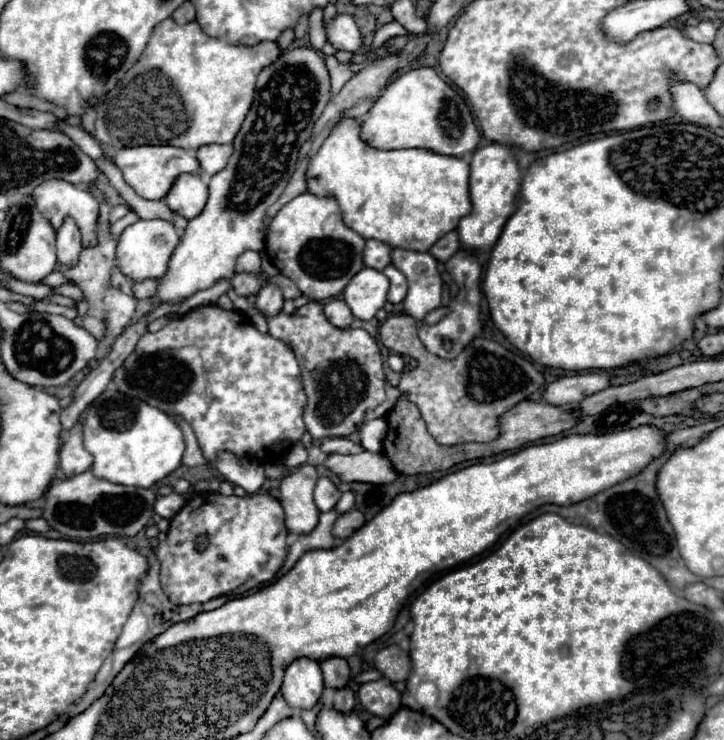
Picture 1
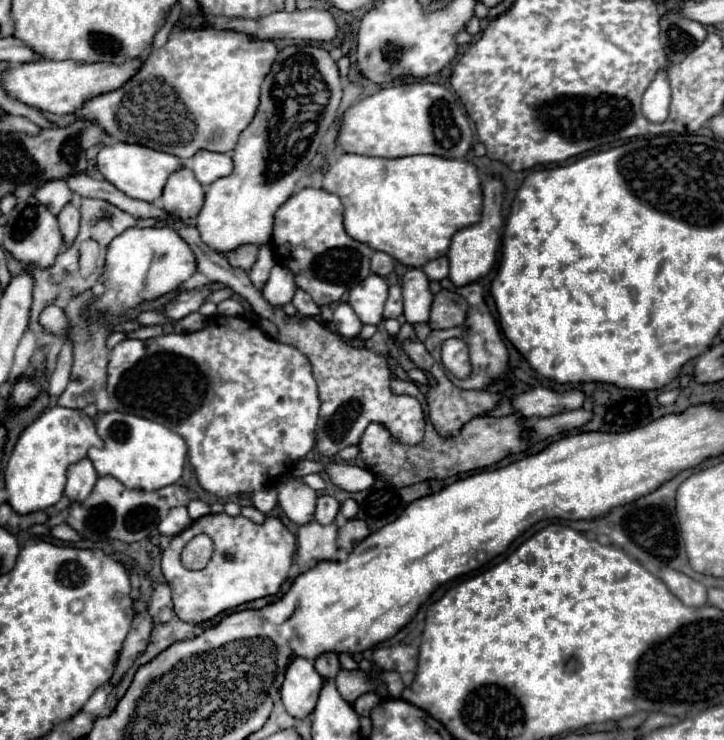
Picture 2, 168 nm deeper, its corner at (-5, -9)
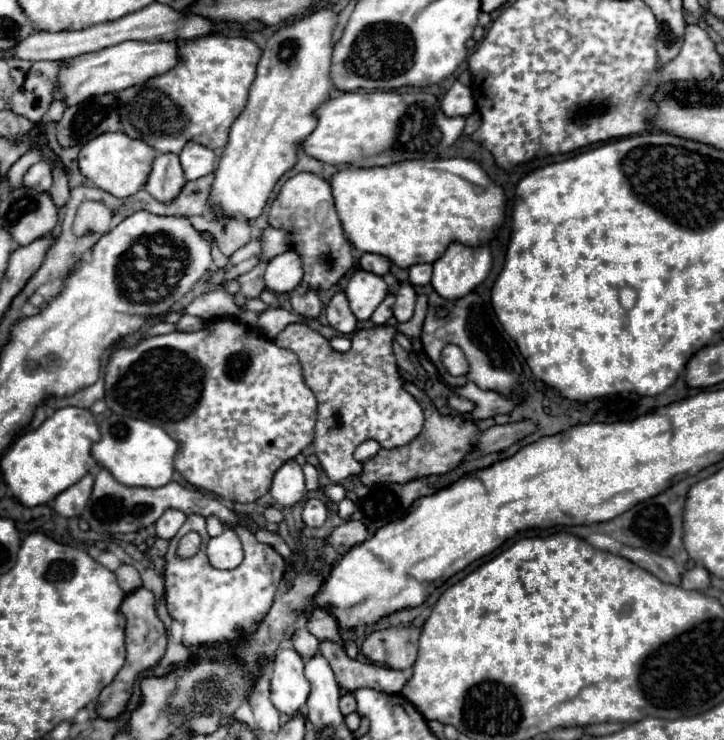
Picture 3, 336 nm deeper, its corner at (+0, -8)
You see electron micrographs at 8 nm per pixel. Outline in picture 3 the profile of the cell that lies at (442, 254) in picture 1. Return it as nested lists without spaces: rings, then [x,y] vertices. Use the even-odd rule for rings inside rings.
[[[422,263],[422,265],[412,265],[410,267],[410,283],[412,285],[426,285],[432,279],[432,265]]]

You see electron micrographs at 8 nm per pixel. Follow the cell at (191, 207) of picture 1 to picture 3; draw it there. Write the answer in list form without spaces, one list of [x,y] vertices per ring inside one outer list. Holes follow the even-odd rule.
[[[164,153],[156,157],[144,189],[160,203],[172,203],[182,193],[184,185],[186,185],[186,177],[178,155]]]

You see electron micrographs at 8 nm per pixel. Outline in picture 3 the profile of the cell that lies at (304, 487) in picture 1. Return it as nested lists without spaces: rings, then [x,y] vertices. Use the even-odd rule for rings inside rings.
[[[296,461],[284,463],[272,481],[270,495],[274,497],[276,503],[282,507],[294,507],[296,503],[306,499],[306,483],[304,483],[304,473],[302,467]]]

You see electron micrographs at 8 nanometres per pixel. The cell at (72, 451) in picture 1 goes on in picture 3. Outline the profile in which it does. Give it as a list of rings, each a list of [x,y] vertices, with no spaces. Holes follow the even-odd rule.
[[[84,475],[78,483],[74,483],[72,487],[68,487],[66,491],[62,491],[58,497],[56,497],[56,511],[62,515],[62,517],[76,517],[82,513],[90,493],[92,493],[92,475]]]

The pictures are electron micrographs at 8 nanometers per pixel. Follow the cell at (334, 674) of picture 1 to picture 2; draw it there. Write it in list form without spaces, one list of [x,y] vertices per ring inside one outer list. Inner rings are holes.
[[[333,652],[317,656],[313,664],[315,664],[315,670],[317,670],[323,678],[327,678],[327,680],[329,680],[329,678],[335,678],[335,676],[337,676],[337,672],[341,670],[339,658],[337,658],[337,654],[333,654]]]

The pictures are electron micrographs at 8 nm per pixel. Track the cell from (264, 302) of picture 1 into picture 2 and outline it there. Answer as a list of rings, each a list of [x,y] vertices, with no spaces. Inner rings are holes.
[[[273,266],[269,280],[263,286],[263,296],[273,306],[285,306],[291,302],[297,286],[293,282],[293,272],[285,270],[285,266]]]

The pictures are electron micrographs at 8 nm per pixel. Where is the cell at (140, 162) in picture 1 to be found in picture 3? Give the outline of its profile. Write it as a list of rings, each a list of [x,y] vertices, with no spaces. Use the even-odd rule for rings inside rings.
[[[116,131],[116,133],[104,133],[88,141],[88,145],[84,145],[78,155],[78,165],[82,175],[90,179],[98,189],[108,191],[114,197],[130,197],[146,185],[156,157],[158,157],[156,149],[152,149],[144,141],[130,139],[126,133]]]

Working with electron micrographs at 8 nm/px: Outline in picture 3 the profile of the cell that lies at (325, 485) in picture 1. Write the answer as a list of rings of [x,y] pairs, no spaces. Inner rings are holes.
[[[308,499],[304,503],[304,511],[302,511],[302,519],[308,527],[322,527],[324,521],[328,517],[328,509],[324,505],[324,501],[320,499]]]

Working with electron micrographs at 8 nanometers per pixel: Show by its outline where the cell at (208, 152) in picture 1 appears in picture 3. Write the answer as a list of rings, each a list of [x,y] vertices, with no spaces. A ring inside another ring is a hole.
[[[190,141],[180,153],[180,163],[182,163],[186,179],[194,181],[194,179],[200,179],[204,175],[214,173],[216,153],[210,151],[208,147],[204,147],[204,145],[198,145],[198,143]]]

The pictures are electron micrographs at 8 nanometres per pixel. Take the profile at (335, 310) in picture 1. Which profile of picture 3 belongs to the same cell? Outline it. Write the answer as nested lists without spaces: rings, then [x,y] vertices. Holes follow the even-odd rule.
[[[336,293],[330,301],[330,305],[326,307],[326,319],[330,323],[330,327],[334,327],[338,333],[350,335],[356,329],[356,317],[350,311],[348,299],[344,293]]]

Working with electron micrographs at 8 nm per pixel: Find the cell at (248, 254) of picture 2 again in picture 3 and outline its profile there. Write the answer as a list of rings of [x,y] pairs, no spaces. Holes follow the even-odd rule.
[[[188,217],[194,229],[198,231],[210,231],[216,241],[220,251],[230,257],[236,253],[240,247],[252,241],[252,227],[246,221],[224,221],[224,219],[210,219],[210,217]]]

